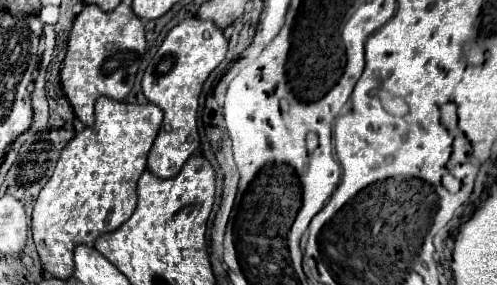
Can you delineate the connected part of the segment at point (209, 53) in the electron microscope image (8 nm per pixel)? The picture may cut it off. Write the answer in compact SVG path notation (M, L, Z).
M190 17L178 23L166 35L164 43L160 45L150 65L146 67L144 77L142 77L142 91L150 103L158 105L164 111L164 123L148 153L146 169L152 175L160 179L170 179L178 175L186 159L194 155L194 151L198 149L200 145L198 127L196 127L198 97L208 75L226 57L226 49L228 49L228 41L214 23Z

